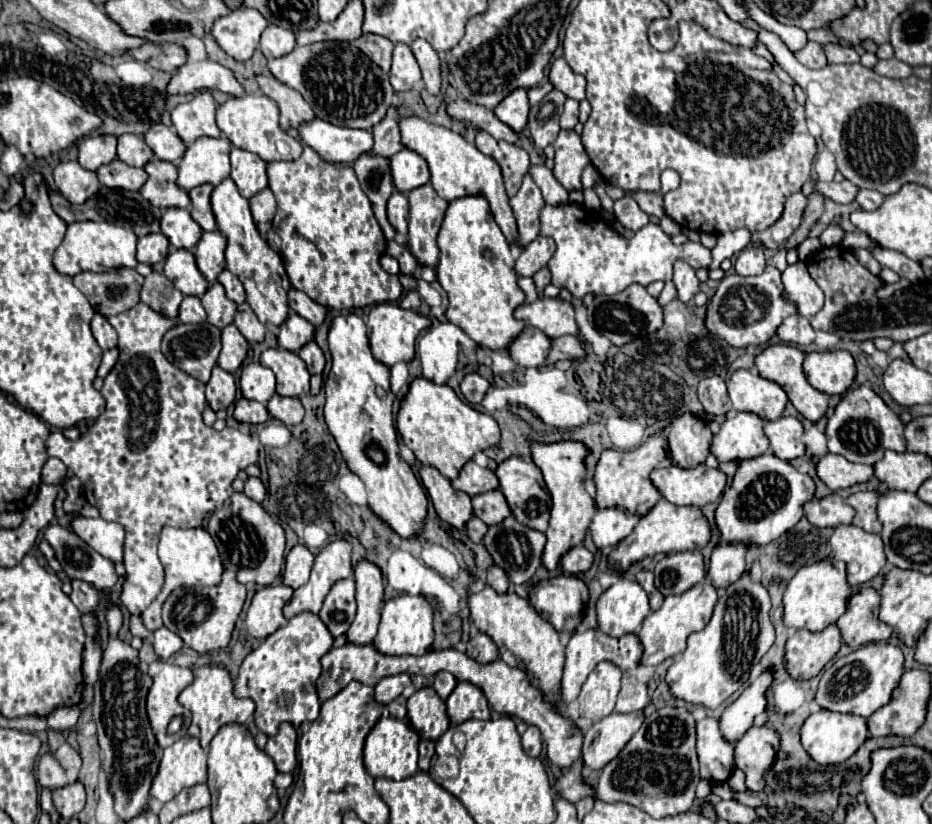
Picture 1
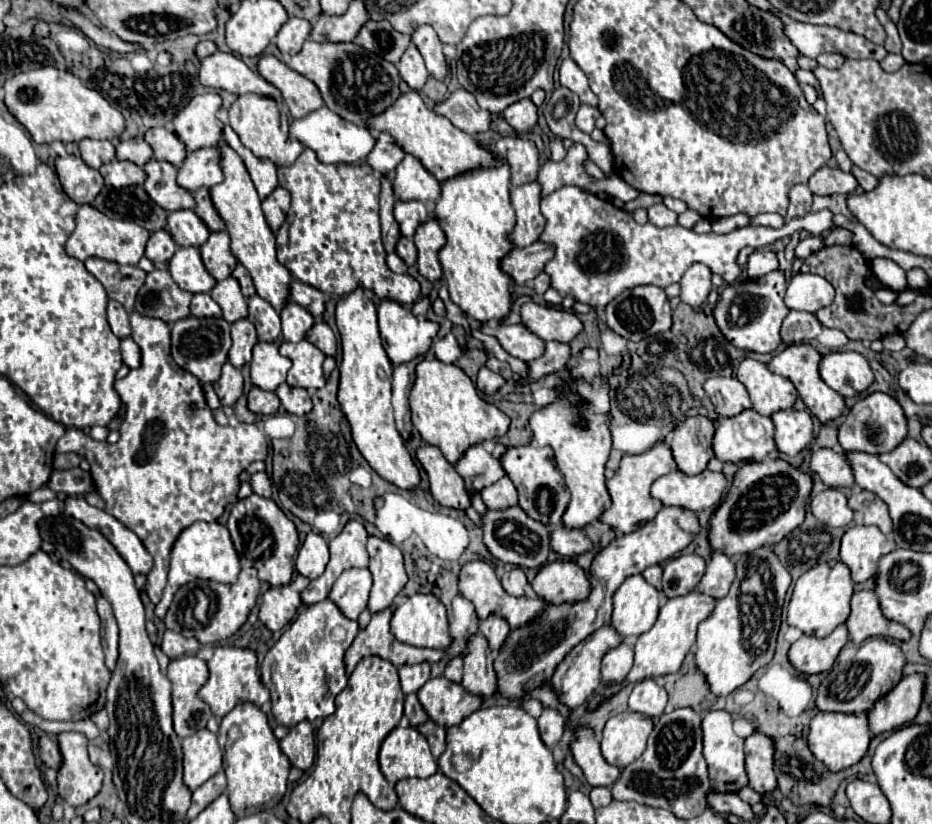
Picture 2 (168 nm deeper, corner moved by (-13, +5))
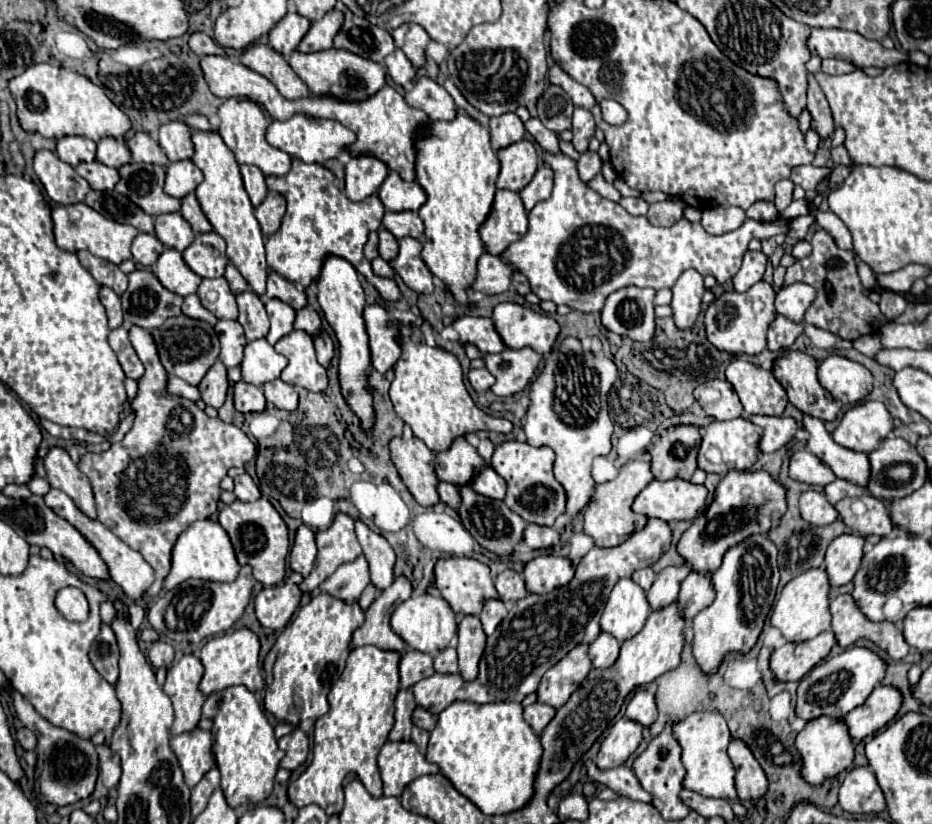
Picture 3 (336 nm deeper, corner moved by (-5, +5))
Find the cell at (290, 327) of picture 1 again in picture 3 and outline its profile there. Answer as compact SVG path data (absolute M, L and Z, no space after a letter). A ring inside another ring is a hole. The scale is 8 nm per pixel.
M267 298L265 308L267 308L269 320L271 320L267 342L275 344L279 338L283 338L285 334L289 334L293 330L295 310L289 304L285 304L285 302L277 300L277 298Z

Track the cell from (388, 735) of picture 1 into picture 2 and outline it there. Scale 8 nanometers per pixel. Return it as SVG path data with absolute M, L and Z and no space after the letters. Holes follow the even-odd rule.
M409 724L389 732L379 750L379 764L389 784L403 778L427 778L439 770L425 736Z

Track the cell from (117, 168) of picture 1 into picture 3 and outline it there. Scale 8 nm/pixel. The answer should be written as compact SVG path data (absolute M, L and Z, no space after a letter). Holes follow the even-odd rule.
M79 162L75 166L75 172L89 182L93 190L113 190L117 184L117 170L109 166L101 166L101 162Z

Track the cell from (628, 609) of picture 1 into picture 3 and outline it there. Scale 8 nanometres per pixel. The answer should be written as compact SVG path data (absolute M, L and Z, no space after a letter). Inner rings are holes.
M621 578L603 610L601 630L615 636L619 642L633 638L645 624L651 608L641 586L631 578Z

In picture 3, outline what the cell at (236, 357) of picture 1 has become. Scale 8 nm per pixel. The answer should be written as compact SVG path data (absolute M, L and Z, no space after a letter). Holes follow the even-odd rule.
M219 320L215 324L215 332L217 332L217 338L221 342L219 360L227 368L239 366L243 360L243 348L247 344L241 324L237 320Z

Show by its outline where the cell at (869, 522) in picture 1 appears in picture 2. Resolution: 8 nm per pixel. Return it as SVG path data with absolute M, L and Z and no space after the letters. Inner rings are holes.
M861 490L859 494L849 498L849 508L853 508L855 512L861 512L865 524L879 526L879 530L883 534L891 532L891 518L889 518L887 506L877 494L873 494L869 490Z

